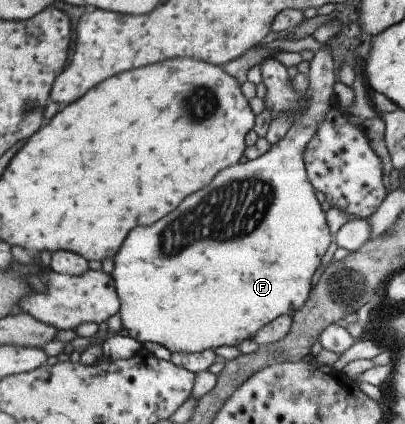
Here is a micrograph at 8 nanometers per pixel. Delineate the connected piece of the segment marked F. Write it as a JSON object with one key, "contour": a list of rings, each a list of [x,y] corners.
{"contour":[[[321,47],[316,51],[309,63],[308,86],[305,90],[306,108],[305,111],[290,125],[287,133],[276,144],[270,146],[269,150],[258,158],[247,162],[237,163],[229,166],[211,180],[211,222],[209,222],[209,184],[203,186],[199,192],[189,194],[171,214],[163,216],[151,226],[134,227],[128,234],[118,252],[113,258],[113,271],[110,278],[113,280],[114,290],[119,300],[118,316],[121,327],[127,330],[127,335],[139,343],[149,341],[165,347],[170,353],[199,353],[206,349],[214,350],[221,346],[237,347],[243,340],[252,339],[253,336],[268,323],[271,323],[280,315],[292,315],[303,307],[308,300],[312,290],[312,277],[320,266],[321,258],[327,247],[333,241],[333,235],[328,230],[324,213],[317,202],[314,189],[307,181],[304,170],[302,153],[309,143],[311,136],[315,133],[316,126],[322,121],[328,112],[329,106],[333,103],[332,86],[335,83],[333,74],[333,60],[330,51]]]}

